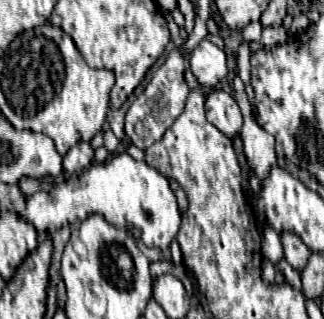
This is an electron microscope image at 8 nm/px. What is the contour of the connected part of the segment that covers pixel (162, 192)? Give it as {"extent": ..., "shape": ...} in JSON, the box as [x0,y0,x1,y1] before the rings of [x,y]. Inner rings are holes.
{"extent":[20,152,180,252],"shape":[[[126,152],[112,154],[102,164],[92,164],[80,176],[72,176],[62,186],[54,186],[52,192],[34,192],[30,202],[26,198],[26,208],[20,212],[22,220],[32,224],[40,236],[54,234],[62,226],[72,224],[74,218],[84,220],[90,214],[104,216],[108,224],[116,228],[124,228],[124,224],[132,226],[146,246],[156,246],[164,252],[168,252],[170,242],[176,238],[180,228],[178,200],[168,178],[146,162],[134,160]]]}

